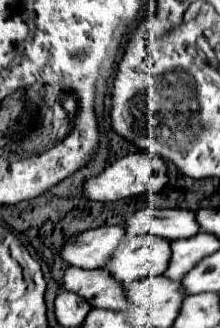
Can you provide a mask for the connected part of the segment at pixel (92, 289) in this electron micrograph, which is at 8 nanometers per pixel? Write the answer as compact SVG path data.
M69 267L63 275L61 291L77 293L79 297L87 297L87 301L97 309L113 309L113 311L125 311L127 299L123 295L121 283L109 277L101 269L77 269Z

